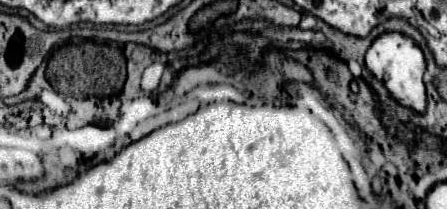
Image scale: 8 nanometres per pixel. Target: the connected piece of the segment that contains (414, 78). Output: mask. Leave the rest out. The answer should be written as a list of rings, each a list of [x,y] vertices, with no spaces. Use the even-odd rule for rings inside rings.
[[[387,33],[381,35],[373,41],[373,45],[367,49],[365,55],[365,67],[369,69],[369,73],[383,81],[383,85],[389,89],[391,97],[405,109],[411,109],[419,115],[425,113],[427,107],[427,97],[425,97],[425,85],[423,85],[423,73],[425,73],[425,59],[419,47],[415,47],[415,43],[399,33]]]

